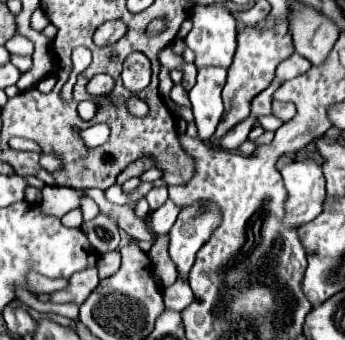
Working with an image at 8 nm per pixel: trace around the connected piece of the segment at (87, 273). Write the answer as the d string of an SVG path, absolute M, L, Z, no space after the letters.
M87 266L85 270L79 270L69 278L69 286L65 290L53 292L51 302L55 302L55 304L63 304L63 302L83 304L87 300L87 296L95 290L97 284L99 284L97 266Z

